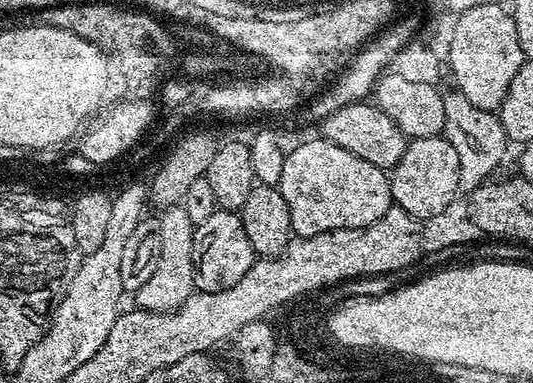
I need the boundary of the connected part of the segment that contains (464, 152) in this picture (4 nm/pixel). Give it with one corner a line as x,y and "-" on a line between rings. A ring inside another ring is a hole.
459,92
446,93
444,99
449,102
449,122
444,126
443,134
459,156
461,179
457,188
461,192
471,192
486,181
492,175
489,173
504,160
505,146
507,147
505,129
496,113
475,108
471,100
467,100
467,96

